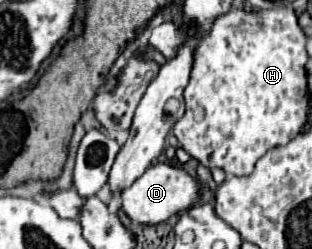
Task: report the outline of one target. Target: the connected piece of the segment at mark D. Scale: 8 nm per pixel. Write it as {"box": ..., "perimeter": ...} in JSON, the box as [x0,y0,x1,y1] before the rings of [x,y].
{"box":[122,164,198,226],"perimeter":[[[154,164],[130,188],[122,192],[122,210],[128,214],[132,222],[154,226],[178,212],[184,212],[196,200],[198,200],[198,182],[190,174],[172,164]]]}

